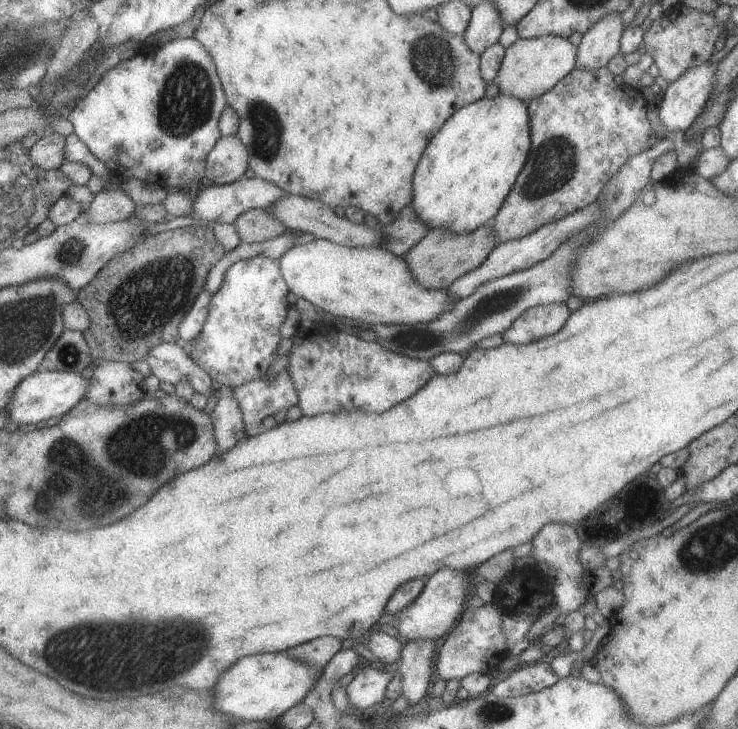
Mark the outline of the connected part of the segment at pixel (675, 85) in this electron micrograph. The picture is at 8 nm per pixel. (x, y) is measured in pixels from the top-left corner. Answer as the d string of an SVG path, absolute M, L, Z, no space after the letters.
M705 61L703 64L695 66L695 68L689 68L687 72L683 72L677 80L670 82L664 89L661 102L656 108L659 121L664 128L664 133L659 135L654 130L651 130L651 138L649 138L651 147L657 144L659 140L665 140L665 138L671 136L673 132L685 132L691 126L693 120L699 116L706 101L709 100L709 90L711 90L711 86L715 82L717 64L717 62Z

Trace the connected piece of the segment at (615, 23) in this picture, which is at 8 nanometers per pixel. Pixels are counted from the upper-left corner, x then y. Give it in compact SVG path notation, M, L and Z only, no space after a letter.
M605 14L582 34L577 47L575 66L581 70L599 70L620 53L621 14Z

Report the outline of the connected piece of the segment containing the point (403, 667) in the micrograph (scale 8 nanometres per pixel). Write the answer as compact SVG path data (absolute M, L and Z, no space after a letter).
M409 640L403 643L399 660L394 666L395 673L401 678L401 694L409 704L427 697L429 680L433 669L433 640Z

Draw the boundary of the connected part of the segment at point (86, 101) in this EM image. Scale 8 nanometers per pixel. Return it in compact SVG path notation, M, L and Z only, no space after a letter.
M193 36L172 40L149 56L132 56L103 73L97 84L67 114L67 119L73 124L77 136L114 174L122 179L122 175L137 164L148 170L149 178L159 180L168 192L185 190L206 176L208 156L223 138L220 124L227 106L227 93L215 59Z

